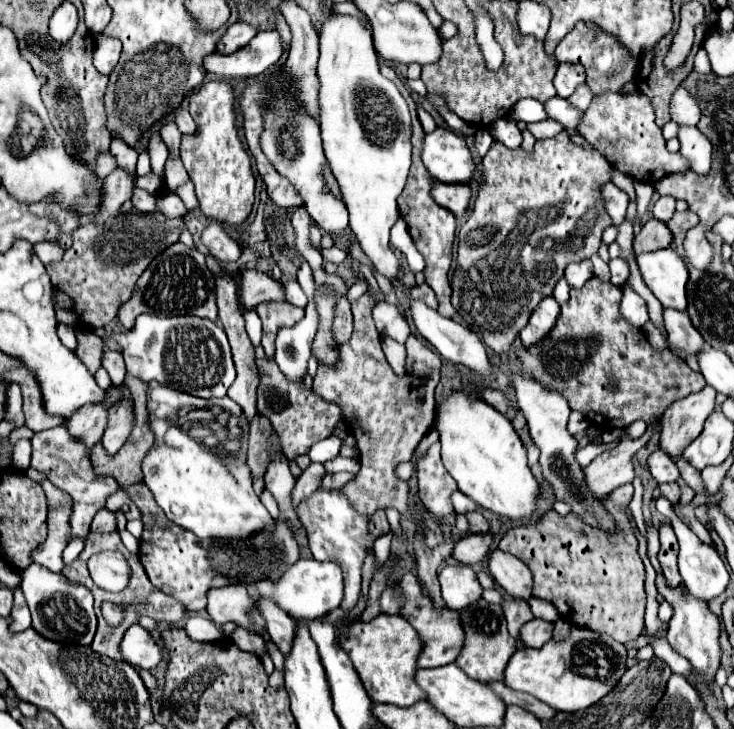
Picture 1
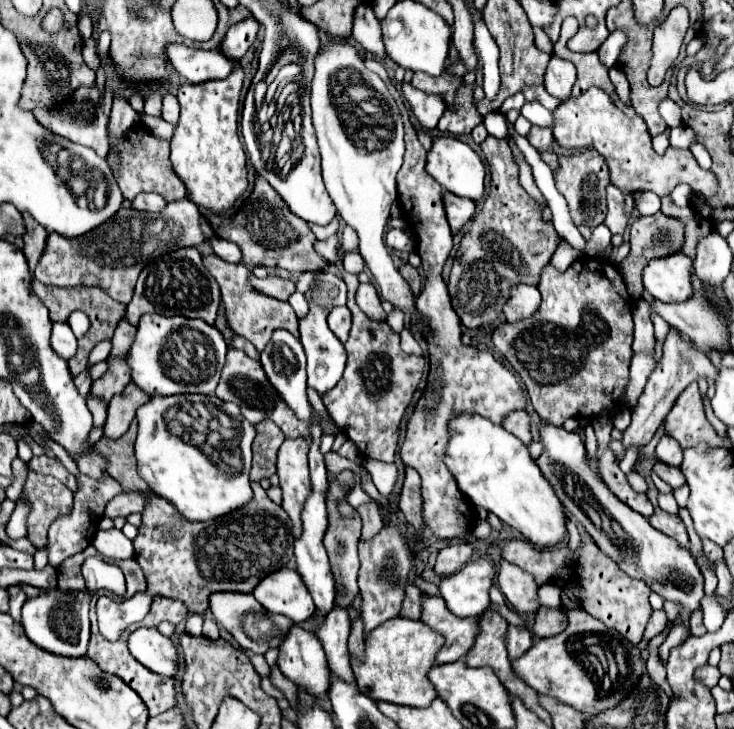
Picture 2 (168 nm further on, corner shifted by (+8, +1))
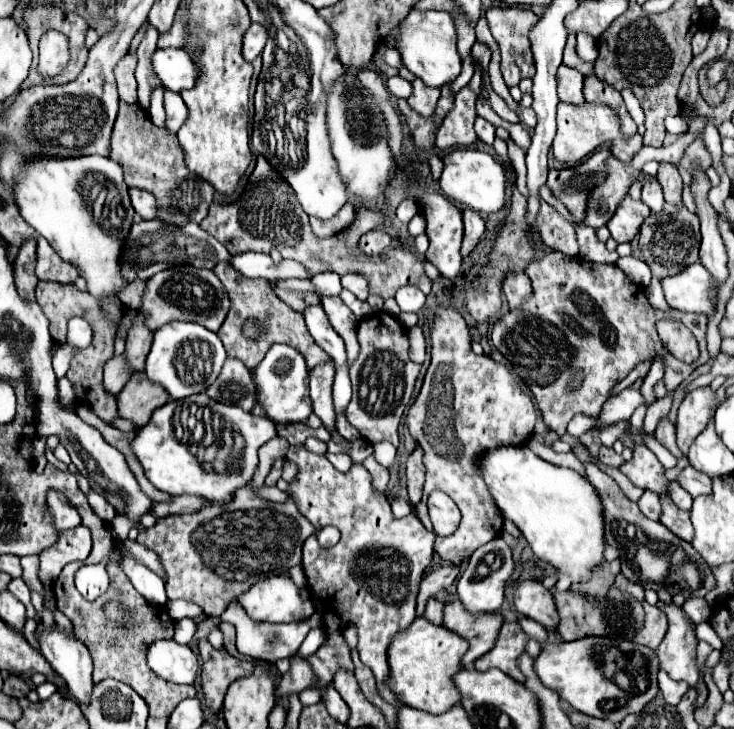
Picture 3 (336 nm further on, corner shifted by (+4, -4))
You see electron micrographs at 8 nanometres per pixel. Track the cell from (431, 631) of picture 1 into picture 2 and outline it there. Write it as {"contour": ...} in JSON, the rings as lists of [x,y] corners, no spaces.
{"contour":[[[422,596],[422,622],[440,632],[446,638],[444,648],[438,652],[436,662],[456,662],[460,660],[470,648],[472,642],[476,642],[476,636],[480,634],[478,618],[460,618],[448,612],[444,600],[440,596]]]}

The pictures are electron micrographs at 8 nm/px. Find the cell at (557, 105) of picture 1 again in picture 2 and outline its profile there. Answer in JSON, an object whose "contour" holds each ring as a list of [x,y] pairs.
{"contour":[[[526,102],[520,110],[520,114],[524,114],[524,118],[536,126],[552,126],[552,112],[548,112],[542,104],[536,102]]]}

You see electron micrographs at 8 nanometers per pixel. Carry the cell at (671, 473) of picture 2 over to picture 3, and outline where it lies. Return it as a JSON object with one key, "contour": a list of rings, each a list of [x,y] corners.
{"contour":[[[686,465],[680,473],[678,473],[678,479],[682,489],[686,489],[692,497],[698,497],[698,495],[704,495],[704,493],[710,493],[710,477],[696,471],[694,467]]]}

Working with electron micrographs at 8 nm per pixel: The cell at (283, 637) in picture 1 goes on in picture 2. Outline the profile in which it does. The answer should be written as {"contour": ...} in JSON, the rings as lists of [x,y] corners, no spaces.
{"contour":[[[294,626],[280,646],[278,668],[288,680],[308,690],[310,694],[328,694],[328,680],[332,676],[316,634]]]}

